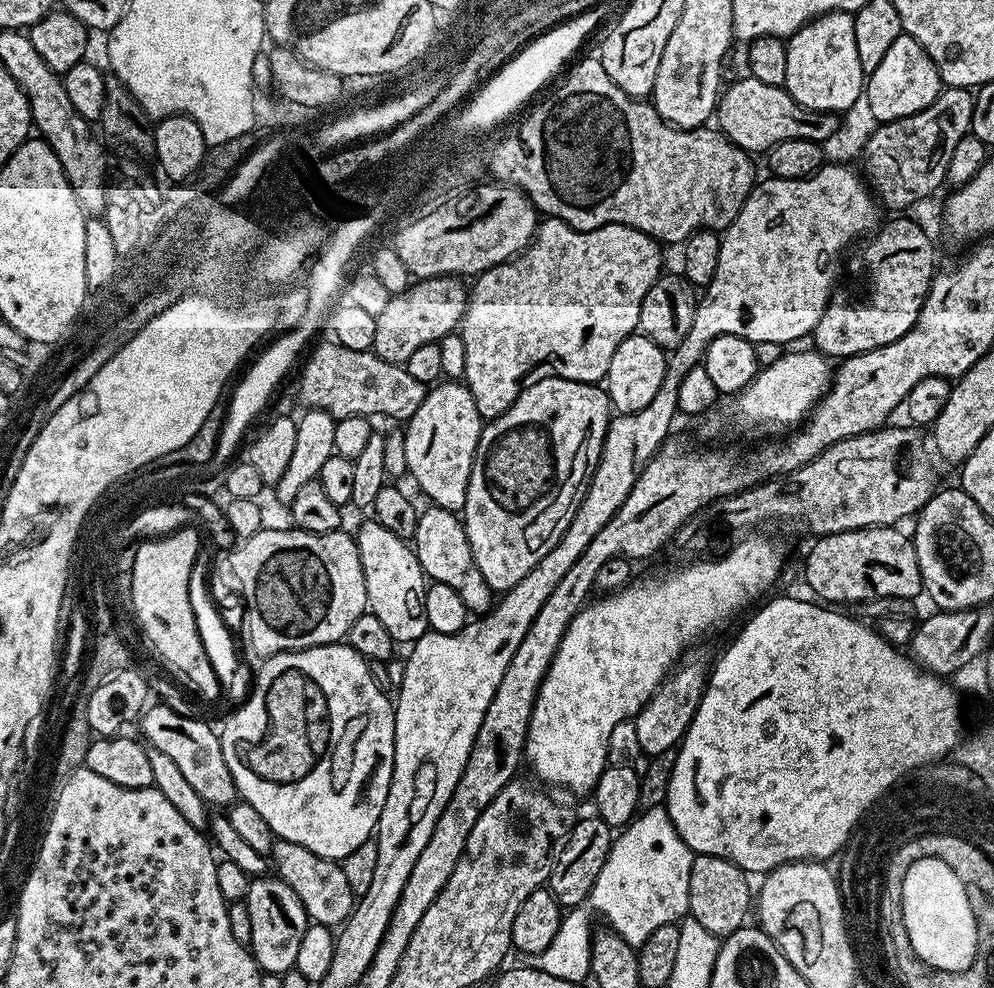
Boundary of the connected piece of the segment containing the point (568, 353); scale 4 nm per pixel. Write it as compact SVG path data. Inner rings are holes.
M550 216L539 221L532 243L519 256L513 256L512 259L475 277L473 284L476 285L471 285L468 305L464 311L464 318L460 322L458 335L462 338L466 350L463 379L478 406L481 417L485 421L490 421L496 416L501 416L519 398L522 385L529 379L528 371L538 367L539 364L546 363L547 360L552 363L551 371L564 380L577 380L583 384L596 384L603 381L608 375L610 358L614 358L614 350L618 350L623 340L633 335L638 329L638 310L642 310L642 298L646 298L646 290L650 290L650 286L654 286L654 282L662 274L663 268L660 267L663 266L664 260L660 257L660 248L661 245L652 237L647 236L645 232L640 232L637 228L631 228L625 224L607 224L589 232L579 232L577 228L571 228L566 222Z

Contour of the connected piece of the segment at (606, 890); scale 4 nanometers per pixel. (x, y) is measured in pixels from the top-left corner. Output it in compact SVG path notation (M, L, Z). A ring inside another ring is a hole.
M667 807L643 809L632 823L613 839L610 854L602 870L598 870L598 882L594 882L587 903L592 904L598 915L608 919L607 927L615 935L620 936L627 944L639 946L646 942L651 932L658 927L677 923L679 916L688 916L688 875L693 855L692 849L686 846L686 842L678 834Z

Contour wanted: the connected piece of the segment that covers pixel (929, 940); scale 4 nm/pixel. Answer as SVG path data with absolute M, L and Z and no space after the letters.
M924 857L909 863L901 882L901 906L906 933L916 956L929 968L943 972L965 972L977 963L977 918L969 899L969 889L938 858Z

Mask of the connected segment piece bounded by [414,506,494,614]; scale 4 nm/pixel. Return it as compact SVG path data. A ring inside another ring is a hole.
M428 506L425 512L421 511L417 518L414 551L425 577L431 578L438 584L454 586L454 590L458 590L469 613L484 614L493 607L492 587L476 569L476 564L472 560L470 542L466 538L463 519L457 513L452 512L449 508L435 506Z

